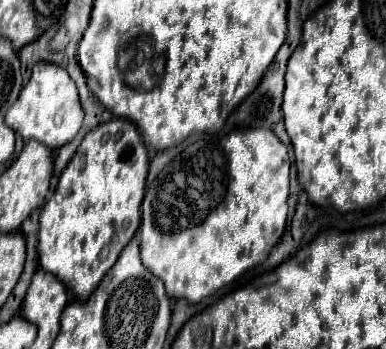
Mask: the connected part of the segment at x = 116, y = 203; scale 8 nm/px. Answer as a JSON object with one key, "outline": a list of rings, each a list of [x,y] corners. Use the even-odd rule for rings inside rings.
{"outline":[[[110,119],[88,131],[80,143],[76,155],[70,159],[68,167],[62,171],[58,187],[52,199],[44,205],[40,213],[40,233],[38,233],[38,261],[40,267],[60,281],[64,281],[72,293],[80,299],[88,299],[90,293],[100,285],[100,279],[112,269],[122,249],[134,237],[140,225],[140,205],[146,191],[148,175],[148,151],[142,141],[140,131],[128,119]]]}

